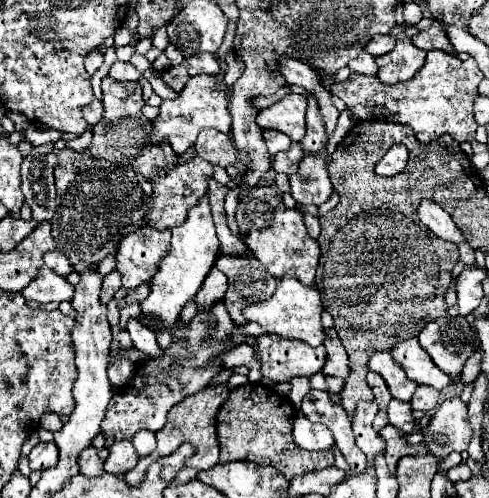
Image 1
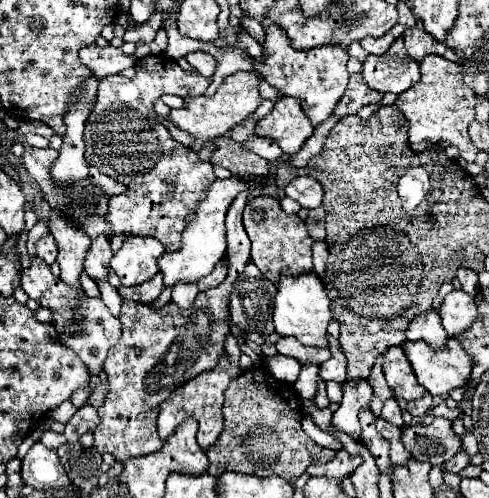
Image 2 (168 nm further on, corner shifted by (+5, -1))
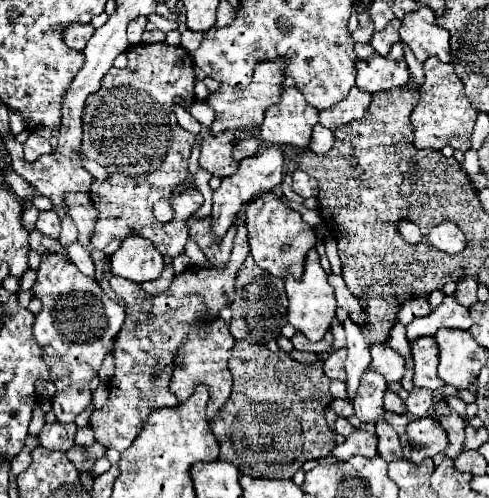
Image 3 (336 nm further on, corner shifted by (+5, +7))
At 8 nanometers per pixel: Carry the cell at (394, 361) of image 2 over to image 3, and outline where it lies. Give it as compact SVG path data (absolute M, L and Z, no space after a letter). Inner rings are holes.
M418 338L412 342L412 358L414 358L414 386L438 390L442 388L442 380L438 378L438 346L434 338Z

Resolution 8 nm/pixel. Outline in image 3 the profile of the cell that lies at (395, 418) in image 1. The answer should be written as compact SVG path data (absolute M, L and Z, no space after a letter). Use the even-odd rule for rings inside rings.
M386 390L386 394L384 394L384 410L396 412L396 414L406 414L406 404L398 394Z

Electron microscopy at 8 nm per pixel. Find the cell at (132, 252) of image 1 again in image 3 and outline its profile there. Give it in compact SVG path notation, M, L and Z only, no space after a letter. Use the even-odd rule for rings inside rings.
M130 236L122 242L120 250L110 256L112 270L116 276L128 278L132 282L156 280L164 268L162 254L142 236Z

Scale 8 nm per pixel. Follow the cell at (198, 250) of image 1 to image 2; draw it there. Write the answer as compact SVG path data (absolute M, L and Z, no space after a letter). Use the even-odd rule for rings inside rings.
M236 176L228 180L216 180L210 184L210 188L204 190L204 198L198 202L198 208L194 210L194 220L186 224L182 232L182 244L178 252L164 252L158 258L160 274L164 276L164 286L174 288L178 282L196 282L198 278L206 276L226 254L226 234L224 234L224 216L230 206L230 202L236 198L238 192L260 188L262 180L244 182Z

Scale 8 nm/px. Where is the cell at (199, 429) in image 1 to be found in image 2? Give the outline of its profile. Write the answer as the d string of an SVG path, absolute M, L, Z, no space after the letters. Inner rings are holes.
M226 354L222 356L218 368L204 372L200 376L196 376L194 380L190 380L188 384L184 384L182 388L178 388L178 392L174 392L170 398L166 398L160 404L160 414L158 414L158 436L162 440L166 440L186 418L194 418L198 420L198 444L200 448L206 452L222 434L222 402L224 402L224 390L228 388L230 380L234 380L238 374L242 372L240 366L232 366L226 358Z

